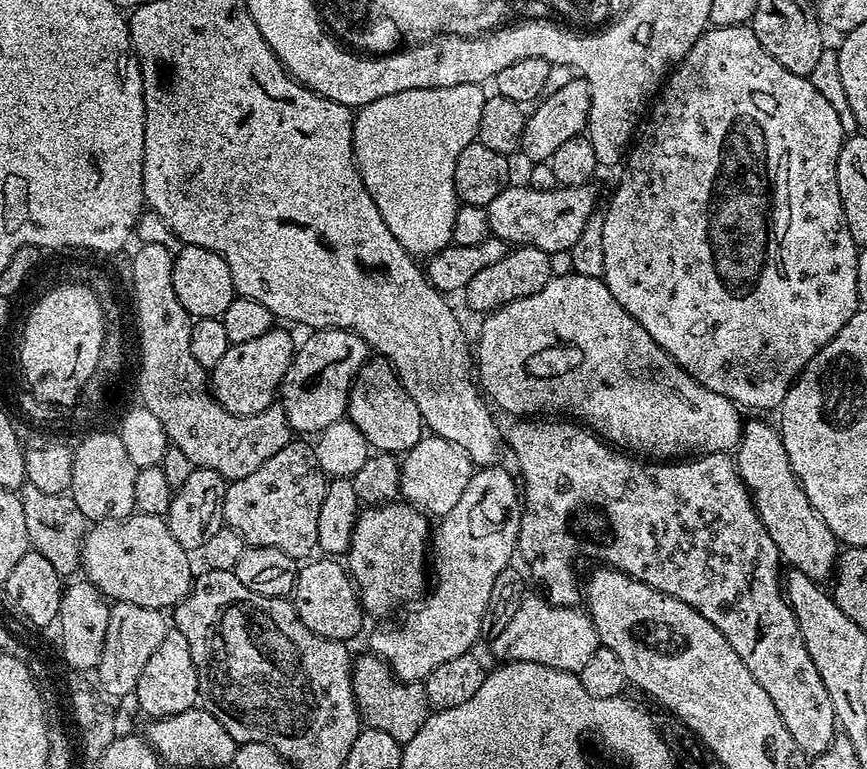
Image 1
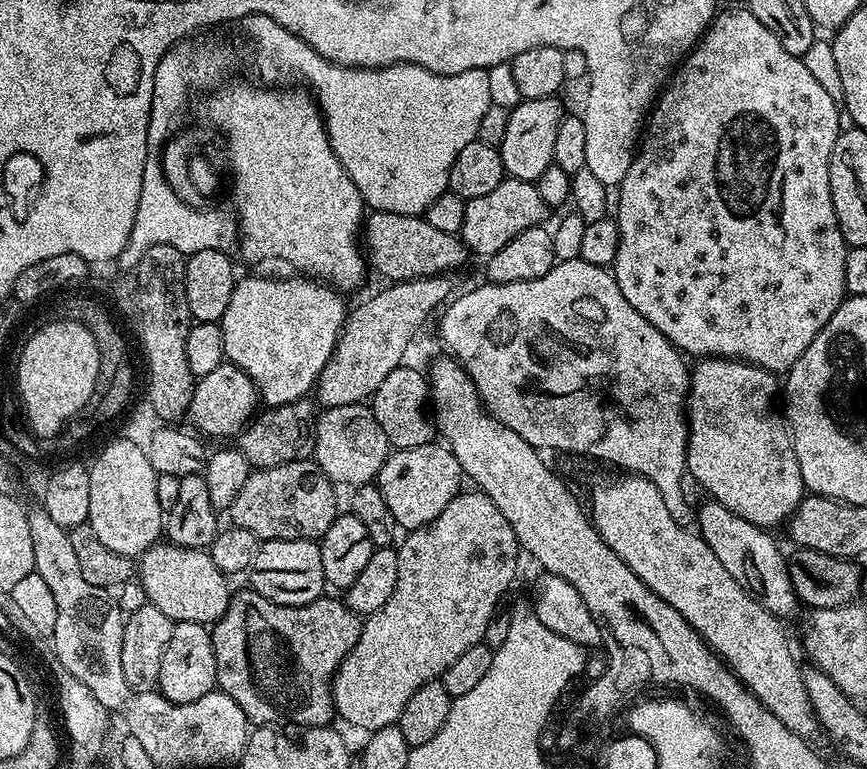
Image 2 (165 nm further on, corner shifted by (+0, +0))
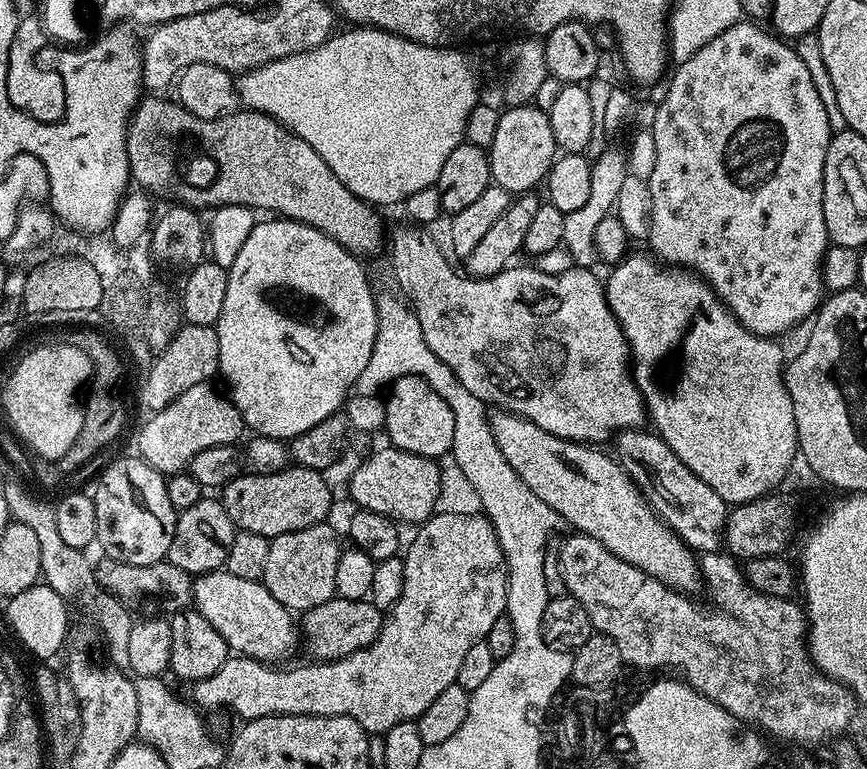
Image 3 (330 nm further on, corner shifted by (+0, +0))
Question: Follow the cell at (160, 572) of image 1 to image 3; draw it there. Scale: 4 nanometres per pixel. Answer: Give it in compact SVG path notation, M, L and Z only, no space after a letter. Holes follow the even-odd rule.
M227 570L206 572L202 576L195 577L192 598L195 611L200 612L202 618L206 618L206 622L210 622L214 630L218 630L218 634L222 634L222 638L233 653L249 656L255 660L277 662L276 660L286 659L295 650L296 643L298 645L301 643L302 636L298 631L297 621L296 624L292 621L293 613L286 606L282 606L282 602L278 602L278 598L274 598L274 594L270 594L270 590L266 590L261 581L238 578Z

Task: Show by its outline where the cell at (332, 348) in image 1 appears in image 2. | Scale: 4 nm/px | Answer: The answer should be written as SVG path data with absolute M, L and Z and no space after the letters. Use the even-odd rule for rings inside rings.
M445 274L392 282L377 296L362 301L357 308L349 307L336 350L316 380L315 403L321 409L365 403L376 393L378 386L382 386L386 374L405 363L404 355L412 344L416 328L422 327L424 319L453 295L452 279L451 275Z

